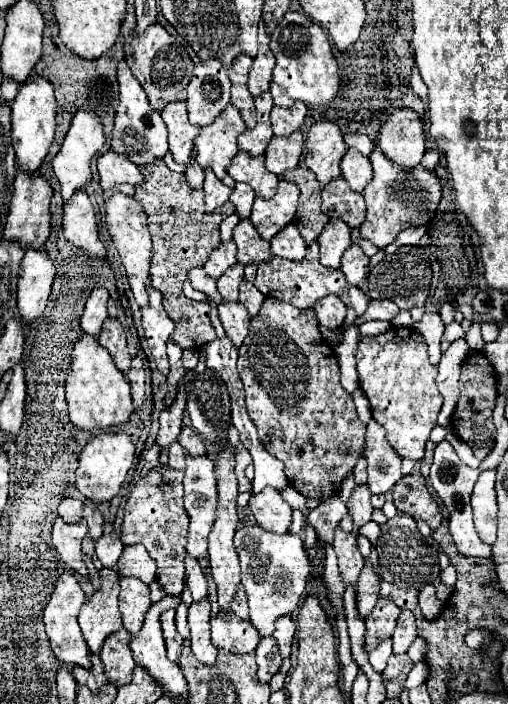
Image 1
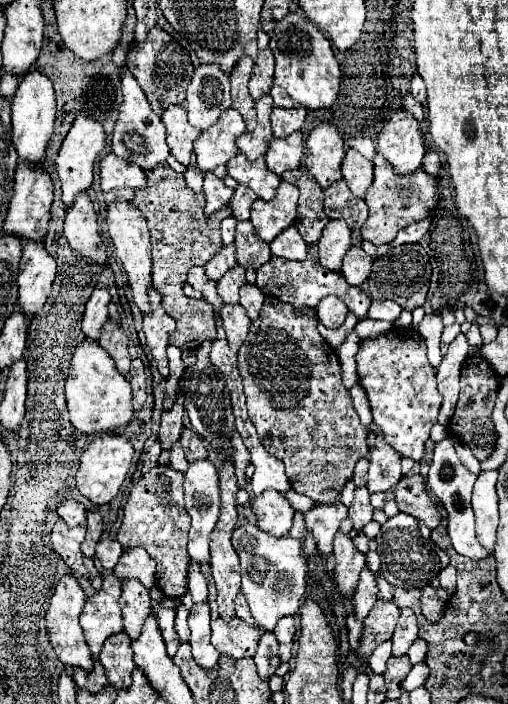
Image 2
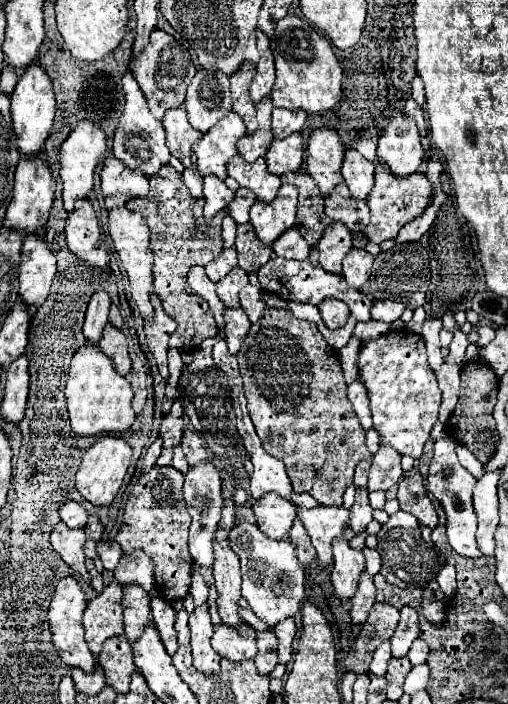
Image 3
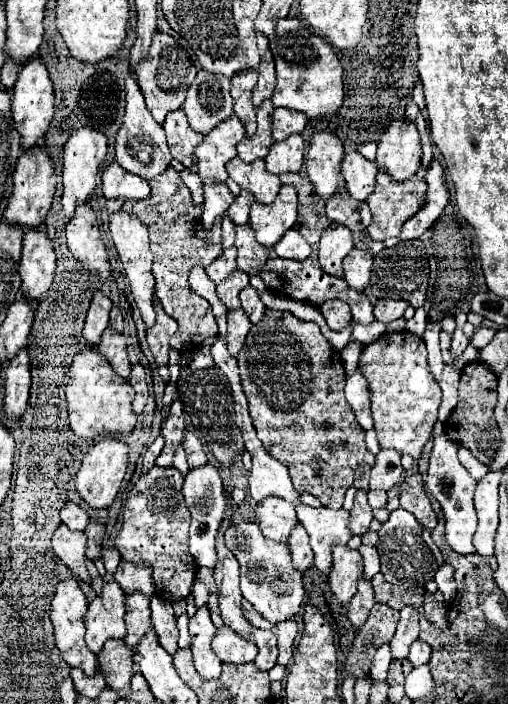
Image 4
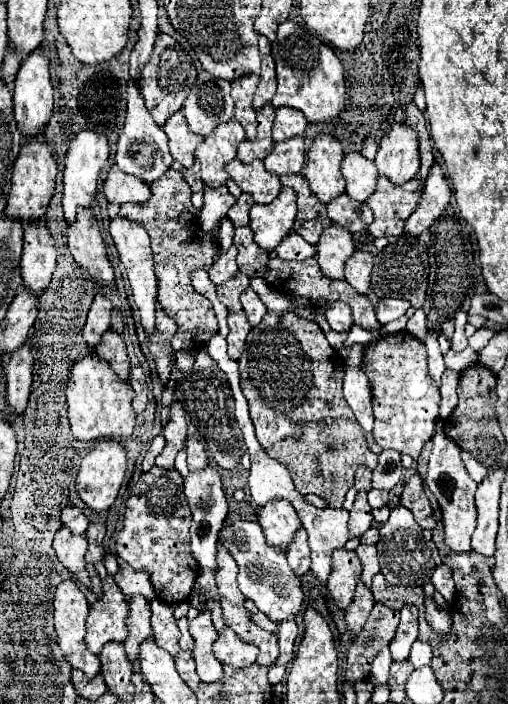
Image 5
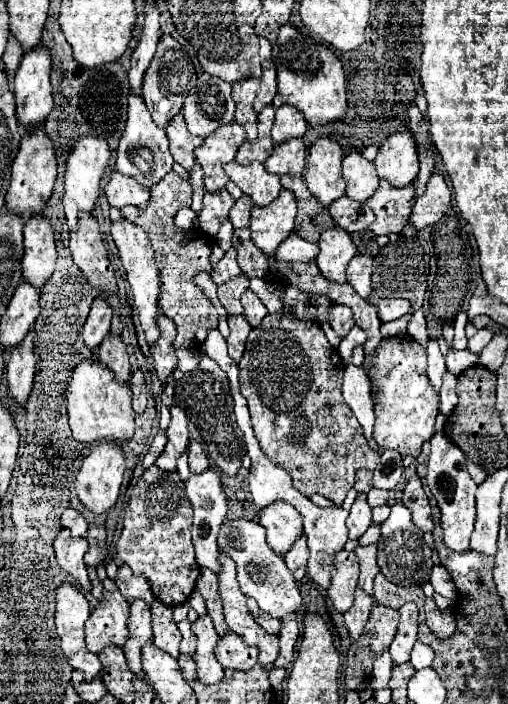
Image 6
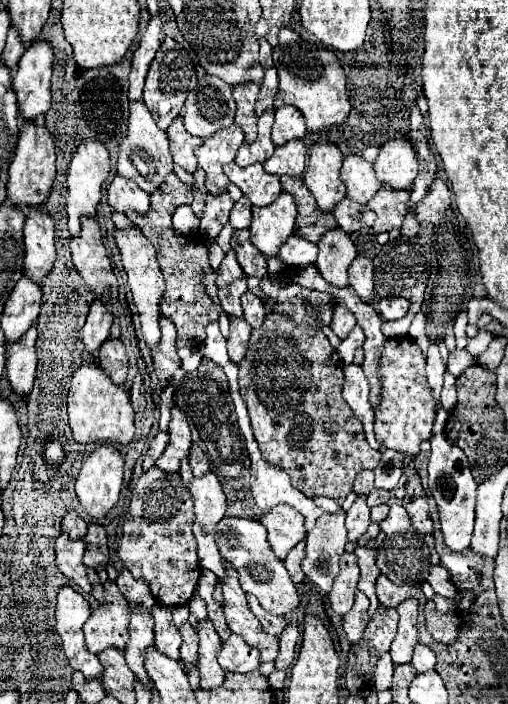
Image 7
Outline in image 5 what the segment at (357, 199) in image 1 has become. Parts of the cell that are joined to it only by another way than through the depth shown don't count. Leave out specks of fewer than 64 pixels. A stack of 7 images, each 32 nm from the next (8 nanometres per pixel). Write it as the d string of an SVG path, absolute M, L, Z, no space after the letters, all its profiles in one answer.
M340 194L334 200L330 200L326 204L326 210L332 222L348 228L350 232L360 232L372 222L372 210L368 208L368 204L350 200L348 194Z

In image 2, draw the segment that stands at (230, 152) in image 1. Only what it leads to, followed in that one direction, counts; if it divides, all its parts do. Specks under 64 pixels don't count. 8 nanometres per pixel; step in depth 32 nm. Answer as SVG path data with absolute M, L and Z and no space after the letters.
M228 108L222 116L206 128L194 140L194 152L198 156L198 168L202 172L214 172L218 178L226 178L226 164L232 156L238 154L236 138L244 134L246 124L238 110Z

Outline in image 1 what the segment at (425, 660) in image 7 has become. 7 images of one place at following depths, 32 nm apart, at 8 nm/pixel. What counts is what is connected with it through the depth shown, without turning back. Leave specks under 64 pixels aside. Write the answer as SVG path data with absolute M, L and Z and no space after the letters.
M416 638L414 644L408 648L408 656L414 662L420 662L420 660L424 660L424 654L426 654L426 642L424 642L424 638Z

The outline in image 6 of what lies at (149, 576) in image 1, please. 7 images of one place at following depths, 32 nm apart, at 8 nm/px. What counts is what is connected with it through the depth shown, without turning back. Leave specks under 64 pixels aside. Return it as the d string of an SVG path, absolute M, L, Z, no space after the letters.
M122 564L118 568L118 574L116 574L114 580L116 580L116 586L120 588L122 596L128 602L132 602L136 598L142 598L142 600L146 600L146 604L152 604L154 594L152 594L152 588L150 588L150 582L148 582L146 576L142 576L142 574L136 576L126 564Z

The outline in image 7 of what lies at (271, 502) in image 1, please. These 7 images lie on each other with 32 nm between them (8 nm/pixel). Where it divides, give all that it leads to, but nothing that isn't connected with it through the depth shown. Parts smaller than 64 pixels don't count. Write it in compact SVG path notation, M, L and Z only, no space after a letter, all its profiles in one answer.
M278 504L266 510L260 516L260 522L268 530L268 544L280 560L296 546L296 542L304 540L304 516L300 516L292 506Z

